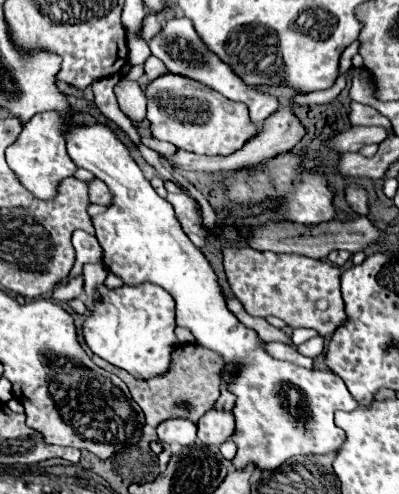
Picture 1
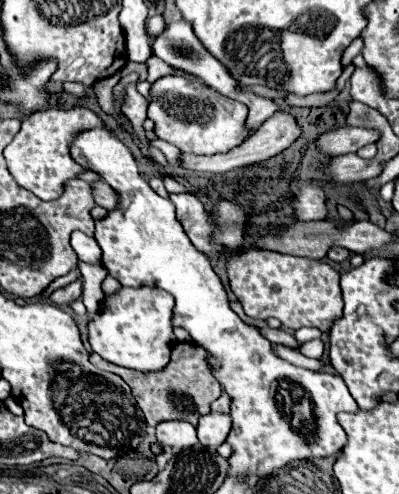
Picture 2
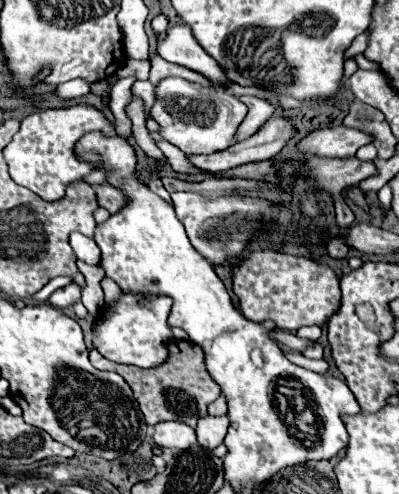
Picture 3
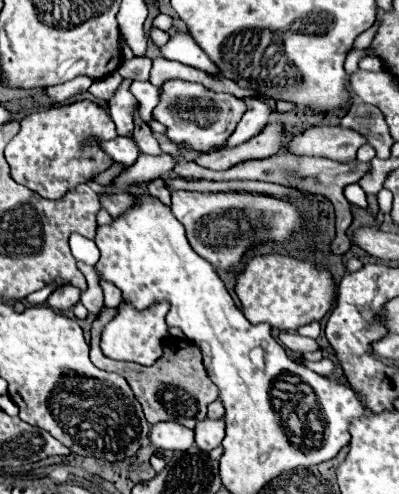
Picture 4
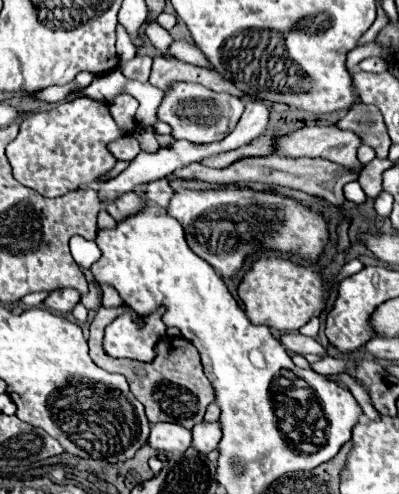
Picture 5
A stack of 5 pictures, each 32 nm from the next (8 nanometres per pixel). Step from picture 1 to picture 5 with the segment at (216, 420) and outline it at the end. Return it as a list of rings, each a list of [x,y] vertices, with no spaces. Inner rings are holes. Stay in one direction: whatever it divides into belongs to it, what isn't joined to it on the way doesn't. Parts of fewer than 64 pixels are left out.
[[[200,422],[192,428],[192,436],[194,436],[192,446],[198,452],[208,454],[218,446],[218,442],[222,438],[222,426],[220,426],[220,422]]]

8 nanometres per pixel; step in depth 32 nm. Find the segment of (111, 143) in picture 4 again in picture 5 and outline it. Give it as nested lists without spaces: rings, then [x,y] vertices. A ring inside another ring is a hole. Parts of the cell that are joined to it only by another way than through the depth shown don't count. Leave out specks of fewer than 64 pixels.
[[[122,136],[120,140],[110,142],[106,148],[110,150],[110,154],[116,160],[126,160],[126,162],[132,162],[138,156],[138,152],[140,152],[138,140],[134,136]]]

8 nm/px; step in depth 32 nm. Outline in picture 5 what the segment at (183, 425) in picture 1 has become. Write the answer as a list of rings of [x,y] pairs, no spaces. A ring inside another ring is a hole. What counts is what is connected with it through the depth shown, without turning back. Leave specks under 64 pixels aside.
[[[174,422],[152,424],[150,446],[160,452],[186,452],[192,446],[192,432]]]

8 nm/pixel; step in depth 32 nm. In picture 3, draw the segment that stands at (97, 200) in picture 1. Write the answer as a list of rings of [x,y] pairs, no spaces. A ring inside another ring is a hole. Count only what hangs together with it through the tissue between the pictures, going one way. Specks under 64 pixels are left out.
[[[108,184],[98,186],[98,190],[96,190],[96,200],[98,200],[98,204],[100,204],[102,208],[106,208],[110,214],[112,214],[112,212],[118,212],[118,210],[124,206],[124,196],[122,196],[122,192],[118,192],[116,188],[112,188],[112,186],[108,186]]]

